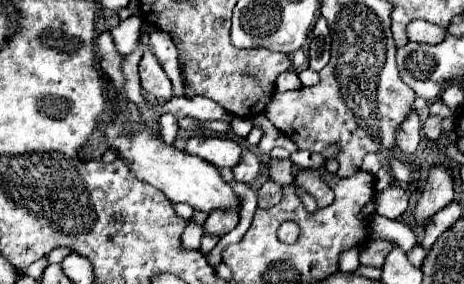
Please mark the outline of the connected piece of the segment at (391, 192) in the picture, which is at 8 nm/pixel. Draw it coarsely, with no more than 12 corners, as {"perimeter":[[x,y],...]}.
{"perimeter":[[401,186],[377,194],[377,214],[397,220],[409,208]]}

